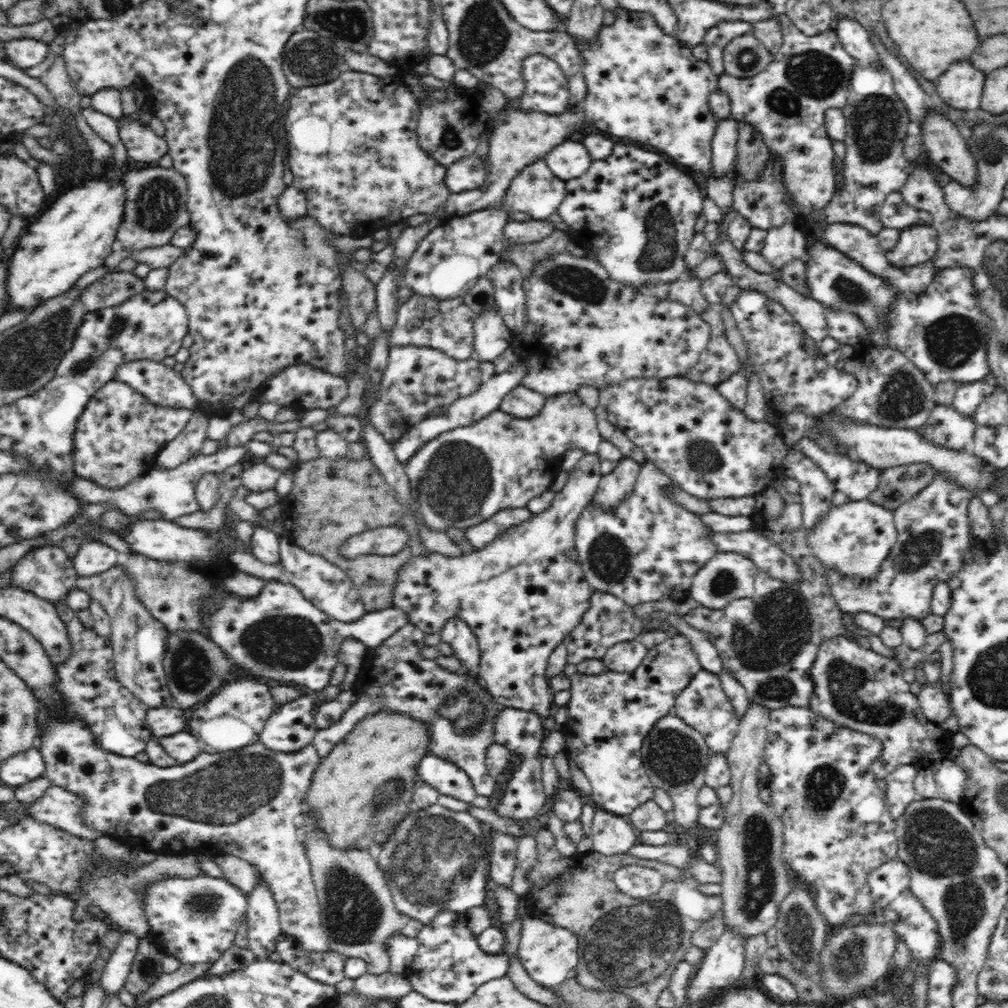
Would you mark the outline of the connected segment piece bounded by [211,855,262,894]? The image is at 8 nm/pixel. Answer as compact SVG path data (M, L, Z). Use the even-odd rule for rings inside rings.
M221 855L211 859L220 867L223 878L241 889L243 893L250 894L262 880L262 875L253 864L237 856Z

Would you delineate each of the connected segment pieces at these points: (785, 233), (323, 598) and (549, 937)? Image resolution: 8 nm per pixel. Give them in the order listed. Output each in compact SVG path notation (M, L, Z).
M799 221L767 230L761 253L772 265L770 275L776 280L781 280L784 265L794 259L807 260L806 235L800 229Z
M285 536L279 540L279 554L285 572L284 581L292 583L316 608L322 609L329 617L350 622L366 613L357 588L341 568L331 564L322 556L303 550Z
M528 916L523 920L517 954L529 977L548 989L576 977L579 964L577 936L570 930L553 926L536 916Z

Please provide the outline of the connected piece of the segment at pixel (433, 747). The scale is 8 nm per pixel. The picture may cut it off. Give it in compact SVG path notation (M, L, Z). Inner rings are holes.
M406 624L397 630L390 638L386 638L380 646L376 648L367 648L365 662L360 669L355 686L352 688L355 694L359 694L359 702L344 712L342 718L326 729L319 729L314 736L313 745L318 751L319 757L326 758L332 748L368 714L374 714L380 711L392 711L392 713L408 713L416 721L428 723L428 733L430 733L430 742L428 750L430 754L443 758L448 762L453 762L459 766L473 782L478 796L492 796L495 786L495 777L488 773L485 765L486 749L495 742L495 720L502 710L502 706L494 701L494 697L482 683L482 680L476 676L472 678L464 672L452 672L444 670L435 659L424 659L420 656L420 650L424 648L425 632L416 628L413 624Z

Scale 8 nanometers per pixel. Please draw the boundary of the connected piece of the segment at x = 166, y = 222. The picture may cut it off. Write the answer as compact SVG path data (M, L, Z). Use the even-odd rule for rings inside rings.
M156 165L132 166L125 169L122 186L126 189L126 202L117 238L125 248L134 251L166 246L179 228L190 226L187 182L176 169Z

